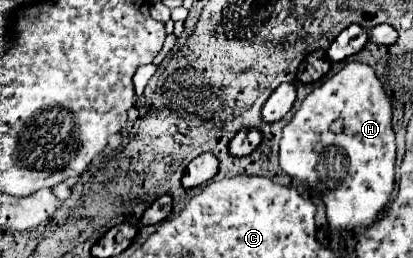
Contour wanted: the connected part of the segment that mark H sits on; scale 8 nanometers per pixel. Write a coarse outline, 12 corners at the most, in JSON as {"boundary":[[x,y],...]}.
{"boundary":[[349,62],[283,128],[279,164],[331,230],[395,184],[391,98]]}

